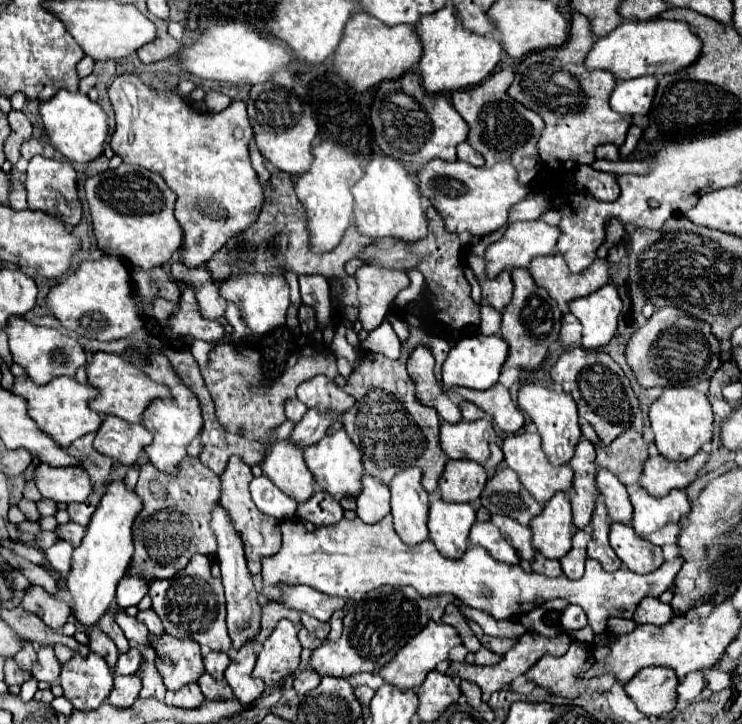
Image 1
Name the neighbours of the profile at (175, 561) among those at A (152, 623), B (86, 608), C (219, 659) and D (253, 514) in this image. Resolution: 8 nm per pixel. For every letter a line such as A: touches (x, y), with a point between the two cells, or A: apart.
A: apart
B: touches (131, 530)
C: apart
D: touches (220, 489)

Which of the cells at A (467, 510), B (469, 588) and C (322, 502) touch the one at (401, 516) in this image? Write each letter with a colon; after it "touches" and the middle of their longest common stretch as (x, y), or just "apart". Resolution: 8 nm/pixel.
A: touches (427, 520)
B: touches (399, 535)
C: apart

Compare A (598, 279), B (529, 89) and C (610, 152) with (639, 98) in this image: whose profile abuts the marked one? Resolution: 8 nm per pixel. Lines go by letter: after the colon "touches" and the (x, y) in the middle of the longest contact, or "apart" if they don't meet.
A: apart
B: touches (611, 107)
C: apart

